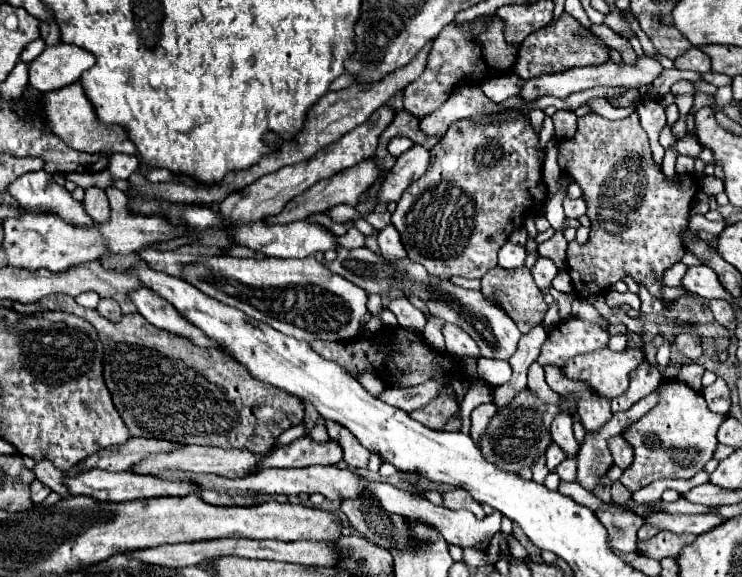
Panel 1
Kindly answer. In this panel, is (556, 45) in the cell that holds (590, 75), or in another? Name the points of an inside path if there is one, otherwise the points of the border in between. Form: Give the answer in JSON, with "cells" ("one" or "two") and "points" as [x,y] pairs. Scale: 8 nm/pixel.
{"cells":"two","points":[[554,71],[557,74],[559,74],[560,72],[565,72],[566,70],[570,70],[572,68],[584,68],[584,66],[599,66]]}

